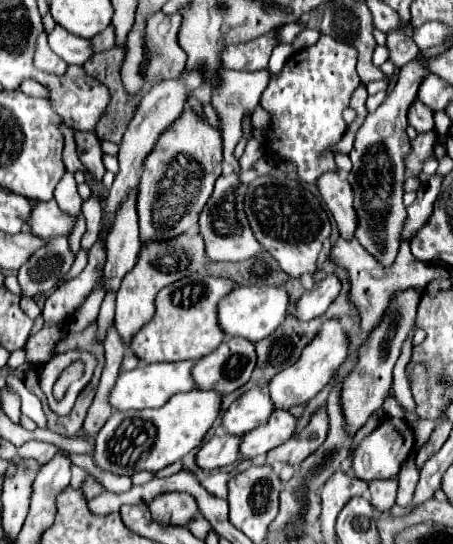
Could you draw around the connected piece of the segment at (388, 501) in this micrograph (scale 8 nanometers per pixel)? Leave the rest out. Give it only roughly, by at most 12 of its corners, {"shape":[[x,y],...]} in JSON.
{"shape":[[396,480],[370,482],[370,502],[388,512],[396,504]]}

